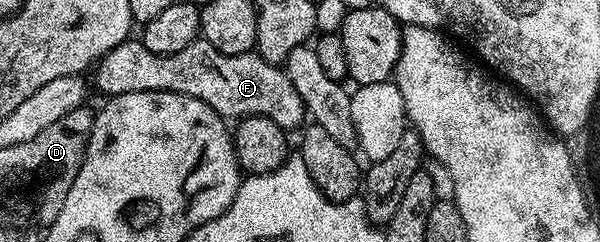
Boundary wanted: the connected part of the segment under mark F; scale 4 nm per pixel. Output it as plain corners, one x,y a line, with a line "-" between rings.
129,37
103,55
94,67
96,87
104,97
135,91
173,91
198,97
198,101
206,101
210,109
225,117
261,115
285,129
299,128
306,119
305,107
295,92
289,72
280,70
284,69
275,63
267,63
252,51
241,55
216,51
214,45
202,37
186,45
186,49
178,49
178,53
169,55
150,53
143,41

